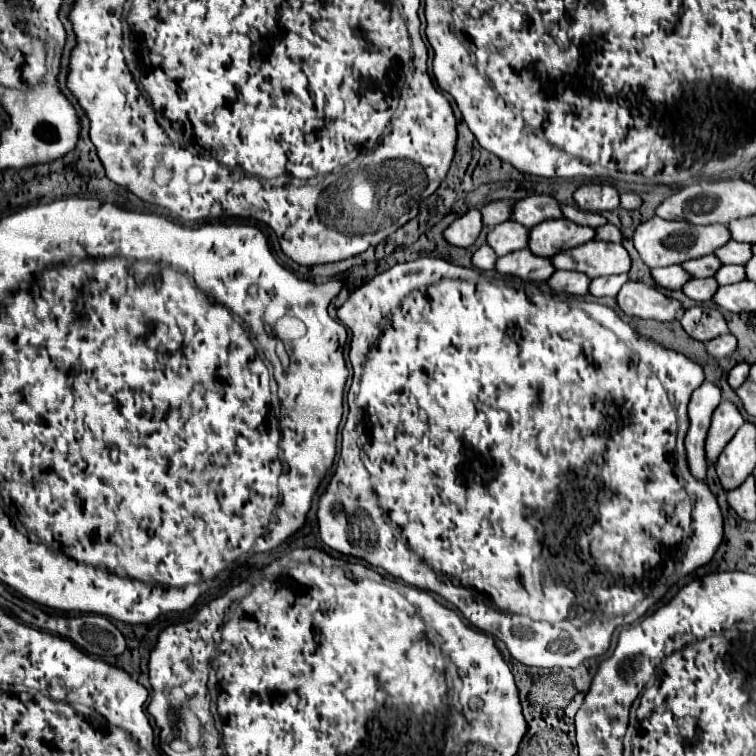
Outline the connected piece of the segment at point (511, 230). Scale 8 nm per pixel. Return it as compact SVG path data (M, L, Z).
M507 220L505 224L499 224L497 228L489 230L487 244L493 248L497 256L505 256L509 252L527 248L527 238L529 238L529 228L521 224L511 224L511 220Z

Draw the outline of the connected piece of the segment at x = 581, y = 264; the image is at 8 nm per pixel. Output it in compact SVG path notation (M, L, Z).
M589 240L567 252L559 252L551 258L557 270L577 270L589 278L623 274L629 272L631 260L621 244L611 244L603 240Z

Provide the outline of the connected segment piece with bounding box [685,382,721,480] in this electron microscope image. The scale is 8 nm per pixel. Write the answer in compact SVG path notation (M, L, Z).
M703 382L693 394L689 402L689 430L685 436L685 450L687 450L687 464L689 472L697 480L705 480L707 464L705 464L705 436L711 424L711 414L721 402L721 390L711 384Z

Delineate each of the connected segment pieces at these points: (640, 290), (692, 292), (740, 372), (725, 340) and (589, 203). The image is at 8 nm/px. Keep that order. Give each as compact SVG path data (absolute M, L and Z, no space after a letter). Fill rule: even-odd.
M641 282L623 284L615 300L625 314L653 318L659 322L669 322L677 318L677 312L681 310L681 304L677 300L665 298L655 286L645 286Z
M693 278L689 282L683 284L683 294L691 300L697 300L697 302L709 302L711 300L711 294L713 290L717 290L717 282L713 278Z
M737 364L737 366L733 366L729 370L727 384L735 390L735 388L739 388L747 380L747 376L749 376L749 364Z
M723 334L723 336L717 336L709 342L705 342L705 350L715 358L715 360L721 360L721 358L727 358L735 352L737 348L737 340L733 334Z
M603 184L579 186L573 192L573 198L581 210L589 212L605 212L605 210L615 210L619 206L617 190Z

